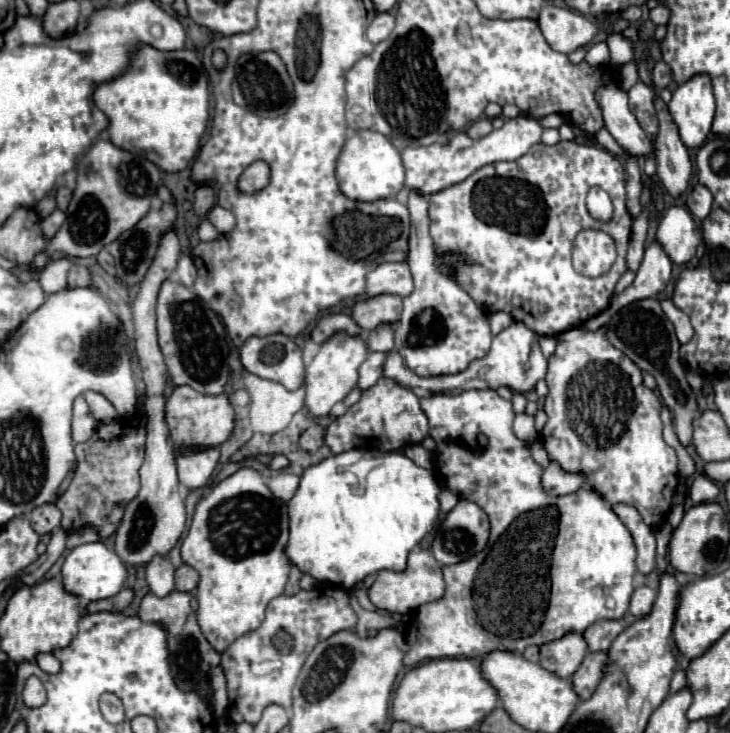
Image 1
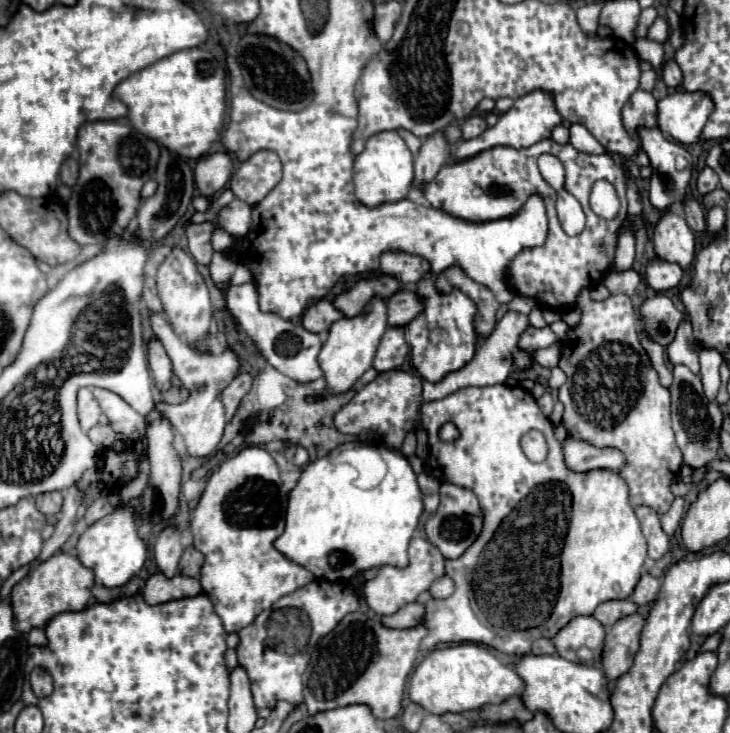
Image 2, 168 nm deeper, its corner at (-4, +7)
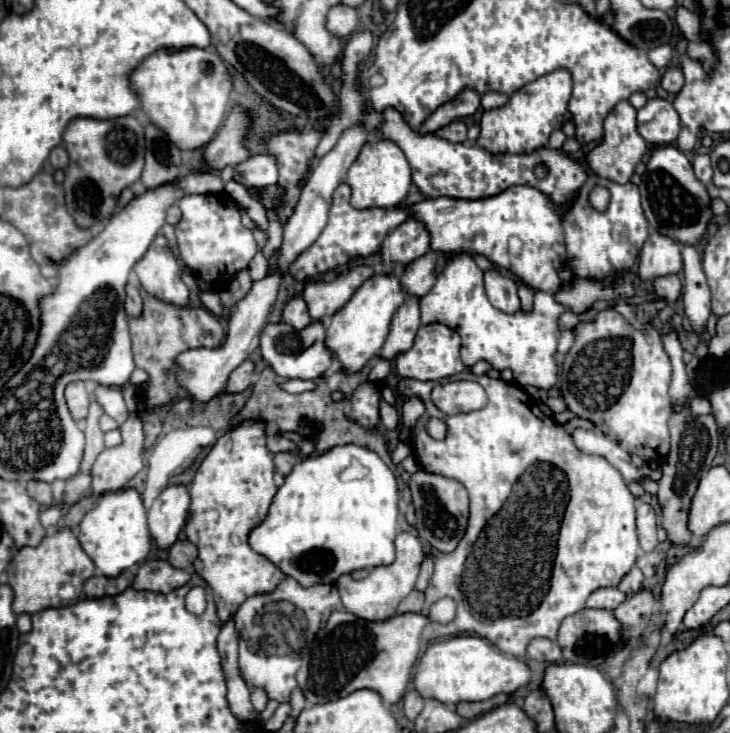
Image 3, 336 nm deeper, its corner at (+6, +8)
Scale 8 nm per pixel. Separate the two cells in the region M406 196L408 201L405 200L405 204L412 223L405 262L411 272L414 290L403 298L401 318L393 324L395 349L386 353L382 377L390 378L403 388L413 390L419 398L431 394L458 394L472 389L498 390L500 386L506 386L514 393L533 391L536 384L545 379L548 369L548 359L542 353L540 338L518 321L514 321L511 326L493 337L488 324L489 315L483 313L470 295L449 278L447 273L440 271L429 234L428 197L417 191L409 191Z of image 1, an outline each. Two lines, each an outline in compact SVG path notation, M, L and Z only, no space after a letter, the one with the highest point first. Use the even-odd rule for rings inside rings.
M409 191L406 196L408 201L405 200L405 204L412 223L405 262L411 272L414 290L403 298L401 318L393 324L395 349L419 376L458 374L472 362L488 355L493 339L488 324L489 315L483 313L447 273L440 271L429 234L428 197L417 191Z
M514 321L511 326L493 337L488 355L472 362L463 372L453 375L419 376L394 349L386 353L382 377L390 378L403 388L413 390L419 398L425 398L431 394L458 394L472 389L498 390L500 386L506 386L514 393L525 393L533 391L536 384L545 379L547 369L548 359L542 353L540 338L524 326L524 323Z

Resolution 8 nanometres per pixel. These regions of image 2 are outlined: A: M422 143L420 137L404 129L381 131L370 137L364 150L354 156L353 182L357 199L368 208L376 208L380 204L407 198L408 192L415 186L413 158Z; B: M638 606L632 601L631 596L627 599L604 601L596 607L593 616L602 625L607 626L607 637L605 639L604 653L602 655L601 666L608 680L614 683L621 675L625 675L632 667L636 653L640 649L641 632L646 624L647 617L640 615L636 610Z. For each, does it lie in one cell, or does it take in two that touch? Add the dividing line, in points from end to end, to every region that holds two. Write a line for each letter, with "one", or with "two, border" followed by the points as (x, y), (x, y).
A: two, border (397, 130), (397, 134), (413, 157)
B: two, border (636, 612), (618, 618), (608, 627)

